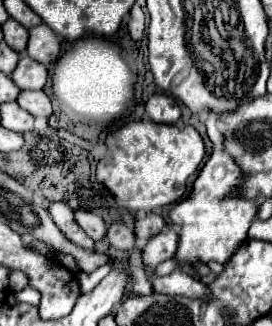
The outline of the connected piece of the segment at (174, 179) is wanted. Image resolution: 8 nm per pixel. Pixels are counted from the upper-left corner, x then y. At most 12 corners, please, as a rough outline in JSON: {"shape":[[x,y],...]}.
{"shape":[[174,97],[108,135],[96,179],[128,211],[180,201],[206,155]]}

